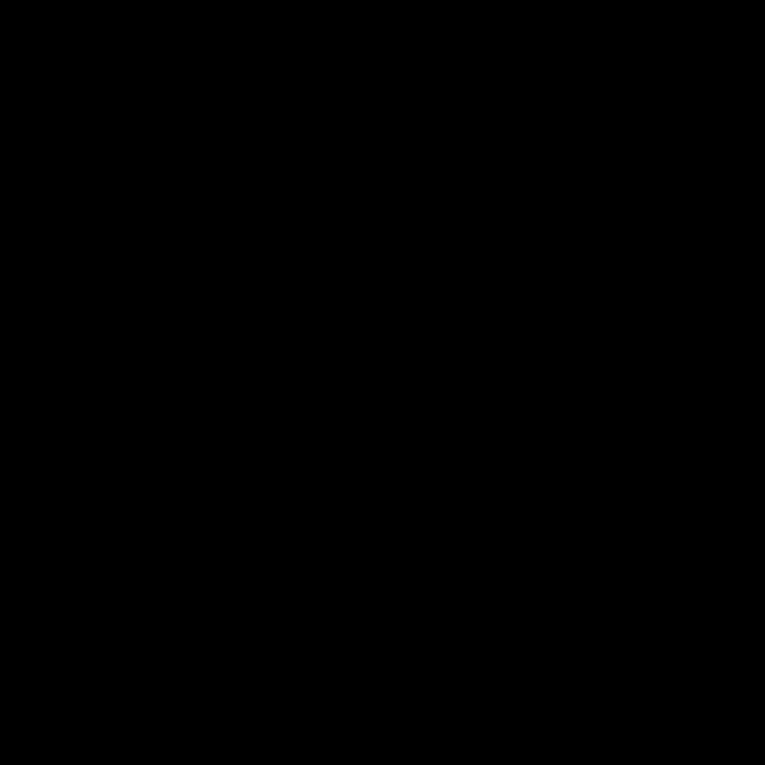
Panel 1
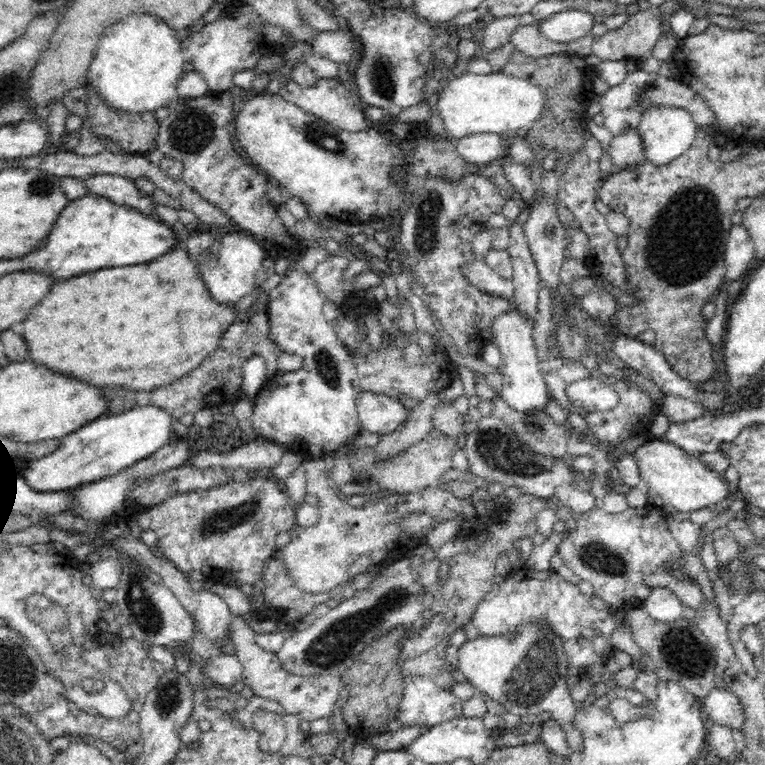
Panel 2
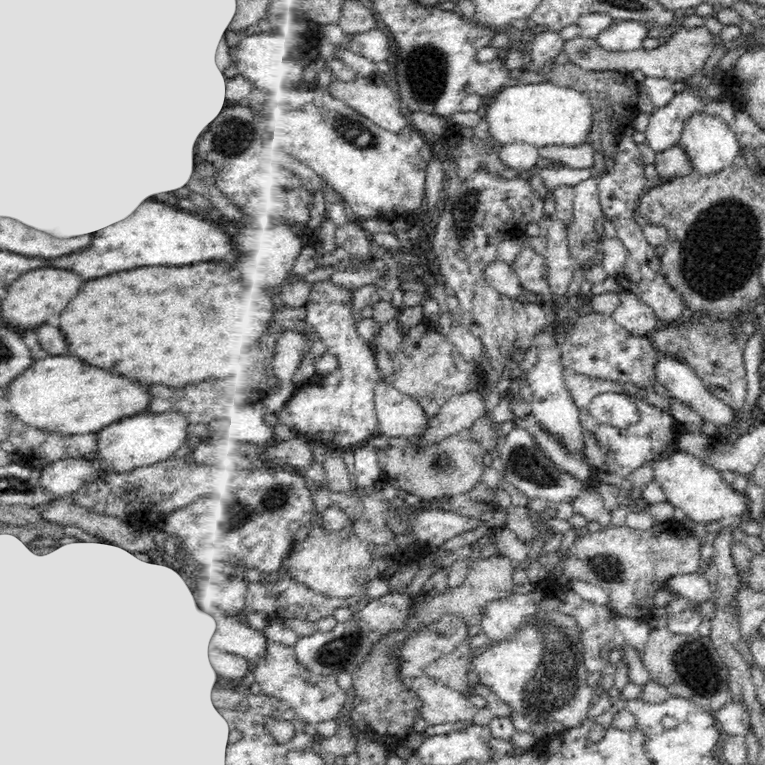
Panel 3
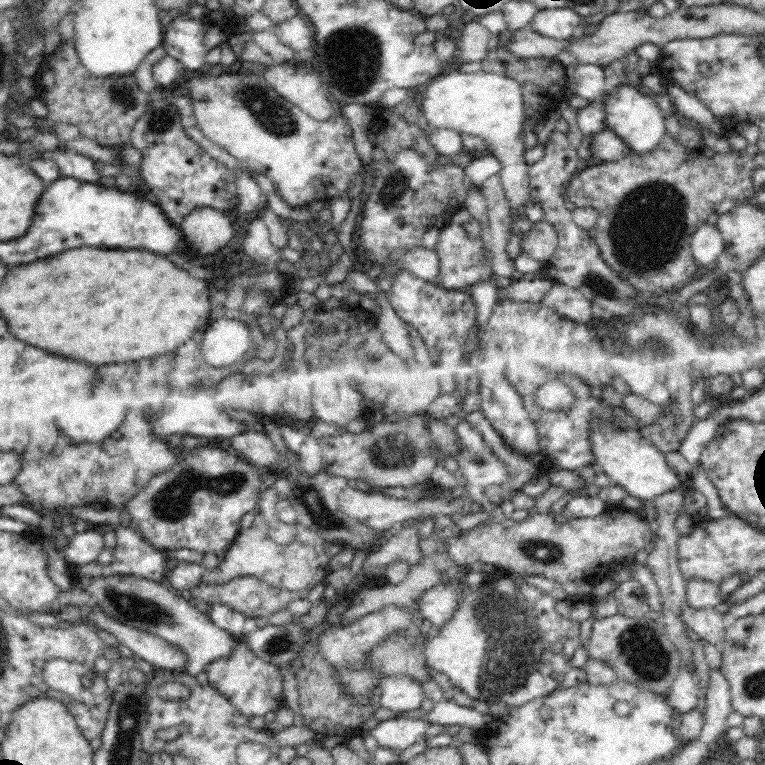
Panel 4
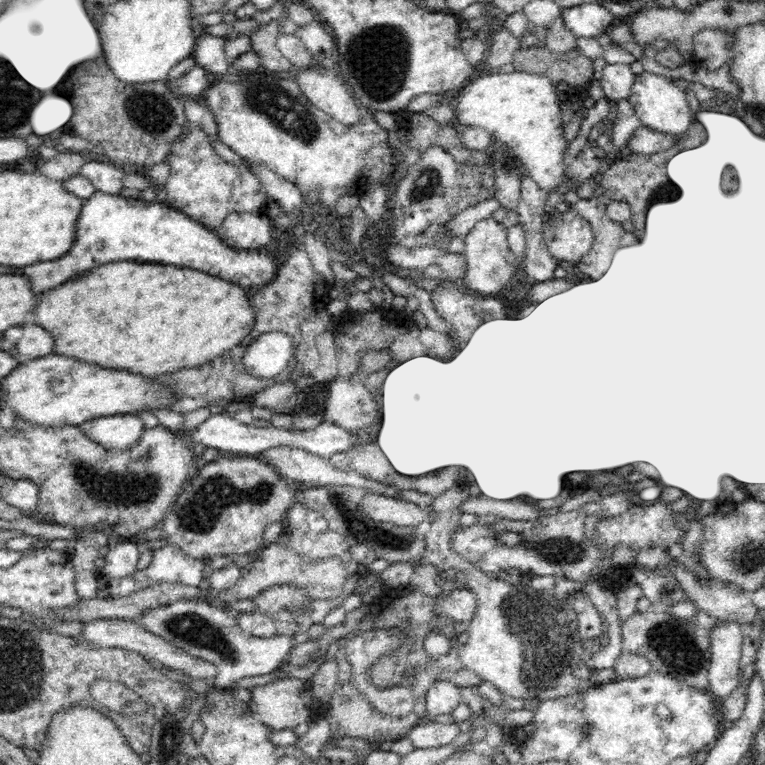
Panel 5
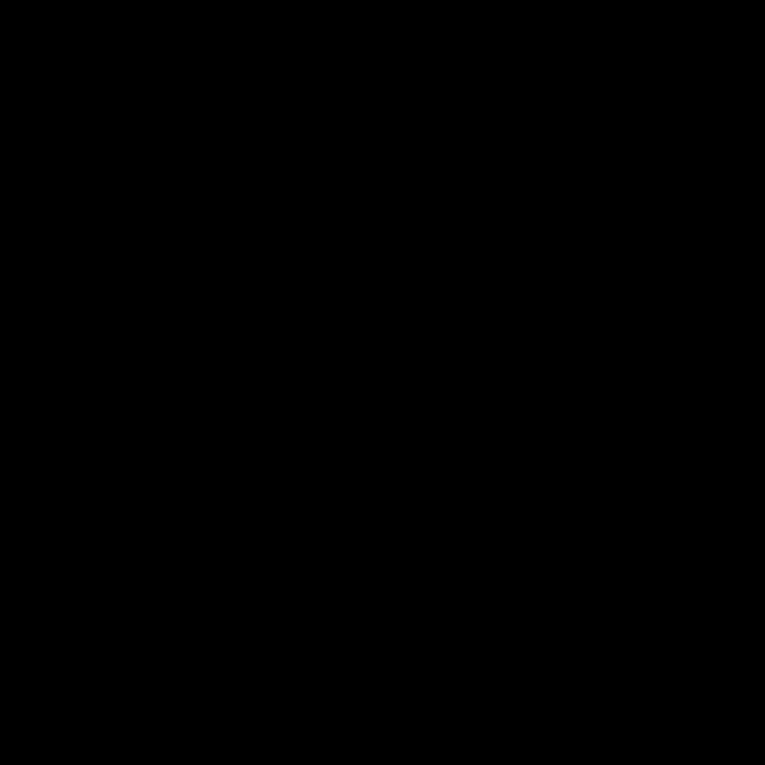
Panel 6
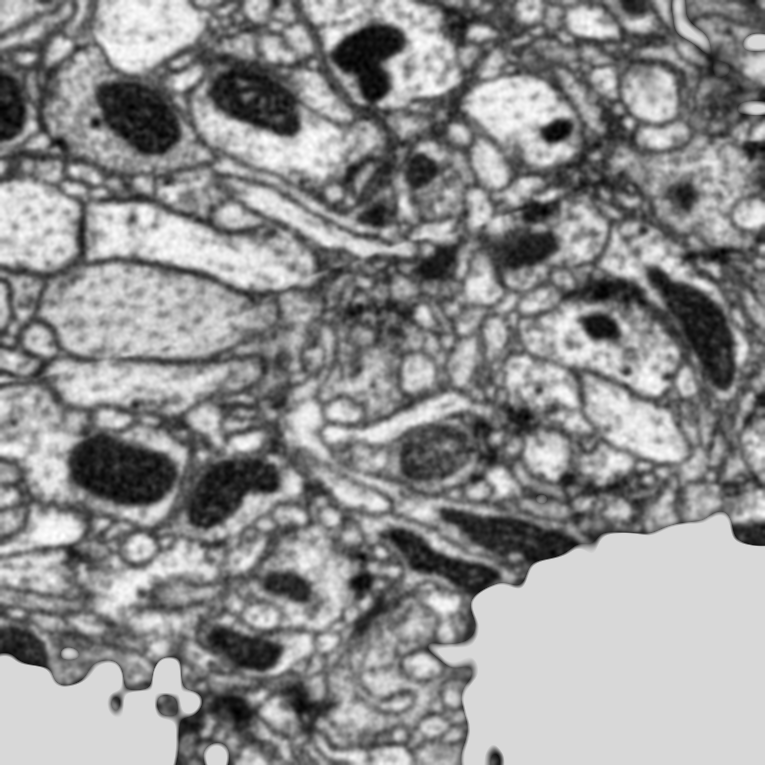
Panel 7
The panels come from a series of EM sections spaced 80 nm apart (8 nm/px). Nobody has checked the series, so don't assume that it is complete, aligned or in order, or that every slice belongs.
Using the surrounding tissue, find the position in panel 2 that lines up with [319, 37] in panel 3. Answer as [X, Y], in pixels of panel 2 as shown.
[272, 38]

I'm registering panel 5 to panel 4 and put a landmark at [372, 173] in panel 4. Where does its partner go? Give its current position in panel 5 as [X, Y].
[404, 178]

